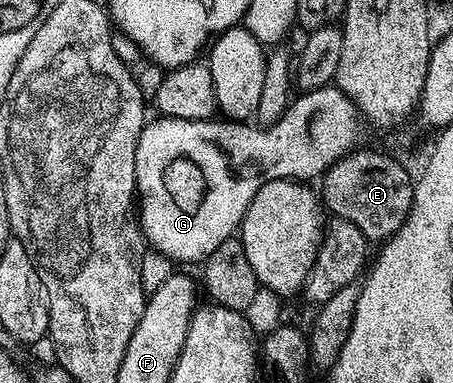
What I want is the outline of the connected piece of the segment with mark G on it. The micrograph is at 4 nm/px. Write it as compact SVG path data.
M318 86L316 90L304 90L298 96L300 98L296 97L278 121L268 128L243 120L194 122L159 116L156 122L148 121L137 140L135 153L135 193L141 207L144 239L172 263L202 263L213 248L218 248L242 227L253 196L266 182L278 178L318 179L336 160L350 154L356 145L355 133L359 130L361 118L338 86Z

